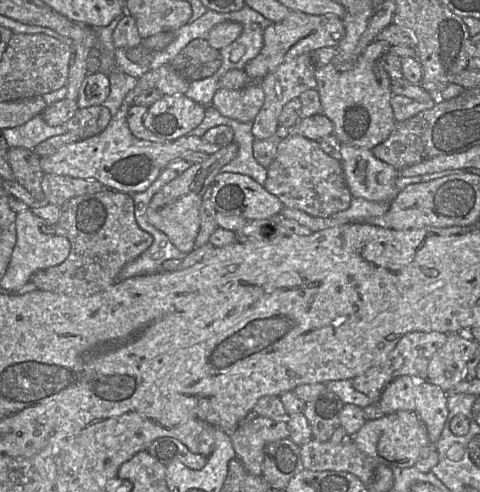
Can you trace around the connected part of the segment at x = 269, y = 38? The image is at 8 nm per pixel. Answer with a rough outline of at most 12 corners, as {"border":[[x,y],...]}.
{"border":[[290,11],[265,28],[243,70],[259,83],[282,63],[337,47],[334,14]]}

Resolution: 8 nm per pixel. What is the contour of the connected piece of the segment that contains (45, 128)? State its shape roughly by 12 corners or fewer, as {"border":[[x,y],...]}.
{"border":[[39,114],[1,132],[10,148],[33,150],[64,125],[49,126]]}

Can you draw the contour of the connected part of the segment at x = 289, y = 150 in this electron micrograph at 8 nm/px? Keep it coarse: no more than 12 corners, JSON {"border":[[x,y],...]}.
{"border":[[283,132],[263,187],[315,217],[353,198],[341,162]]}

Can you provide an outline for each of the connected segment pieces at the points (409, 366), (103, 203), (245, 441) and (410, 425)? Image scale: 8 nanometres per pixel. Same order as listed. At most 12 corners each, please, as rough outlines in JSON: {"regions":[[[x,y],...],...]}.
{"regions":[[[405,334],[382,363],[352,379],[377,403],[397,377],[427,379],[448,334]],[[85,194],[60,207],[69,240],[39,290],[78,296],[119,282],[153,241],[132,195]],[[251,415],[231,433],[236,458],[262,475],[265,446],[289,438],[286,419]],[[397,411],[353,435],[379,464],[410,468],[429,450],[418,415]]]}

